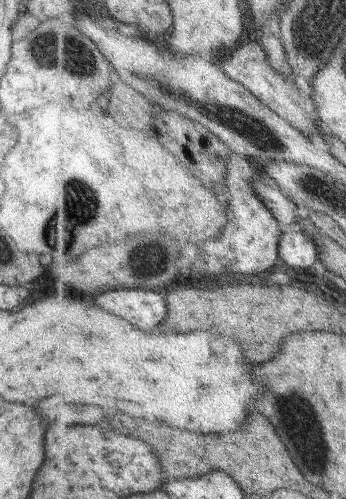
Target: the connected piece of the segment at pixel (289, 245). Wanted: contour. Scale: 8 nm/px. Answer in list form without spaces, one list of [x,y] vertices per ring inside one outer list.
[[[297,228],[293,233],[283,234],[279,256],[284,274],[290,274],[298,269],[312,268],[319,261],[319,250],[313,237]]]

